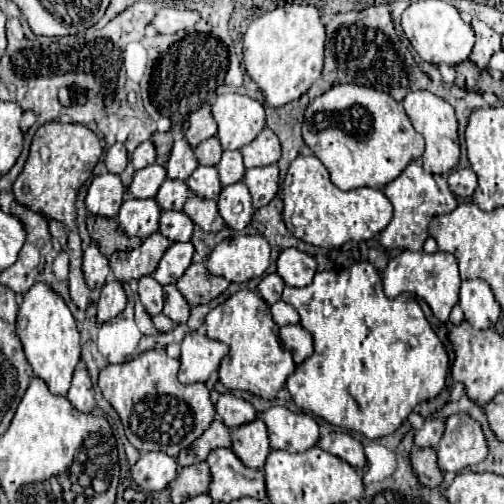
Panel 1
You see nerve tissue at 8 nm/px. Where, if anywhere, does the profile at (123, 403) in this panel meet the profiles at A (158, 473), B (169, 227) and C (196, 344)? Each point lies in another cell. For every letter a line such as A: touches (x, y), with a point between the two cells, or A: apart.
A: touches (161, 451)
B: apart
C: touches (185, 382)

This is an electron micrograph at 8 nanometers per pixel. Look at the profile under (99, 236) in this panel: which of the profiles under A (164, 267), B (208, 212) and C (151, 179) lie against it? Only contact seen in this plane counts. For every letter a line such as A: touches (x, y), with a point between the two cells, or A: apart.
A: apart
B: apart
C: apart

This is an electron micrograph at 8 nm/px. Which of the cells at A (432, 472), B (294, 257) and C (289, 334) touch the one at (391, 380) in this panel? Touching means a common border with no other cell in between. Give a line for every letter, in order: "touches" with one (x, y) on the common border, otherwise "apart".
A: apart
B: touches (304, 285)
C: touches (312, 342)

